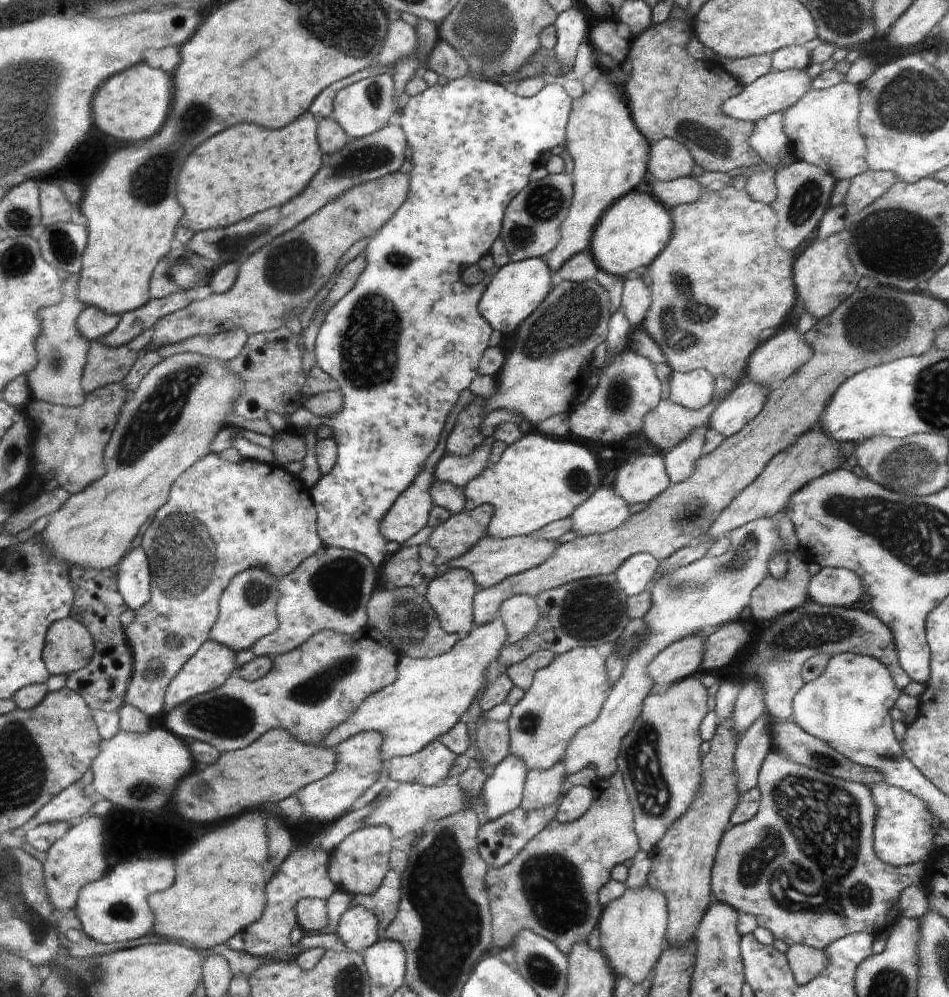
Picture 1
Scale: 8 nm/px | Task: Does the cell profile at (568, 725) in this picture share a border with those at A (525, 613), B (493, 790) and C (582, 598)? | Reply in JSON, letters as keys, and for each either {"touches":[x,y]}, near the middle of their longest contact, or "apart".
{"A":"apart","B":{"touches":[519,759]},"C":{"touches":[574,648]}}

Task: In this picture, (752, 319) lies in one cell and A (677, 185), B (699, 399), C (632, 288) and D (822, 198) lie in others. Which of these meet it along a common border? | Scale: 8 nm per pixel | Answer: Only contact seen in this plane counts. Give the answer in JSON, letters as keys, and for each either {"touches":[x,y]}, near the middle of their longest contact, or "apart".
{"A":{"touches":[691,202]},"B":{"touches":[696,369]},"C":{"touches":[649,303]},"D":{"touches":[776,230]}}

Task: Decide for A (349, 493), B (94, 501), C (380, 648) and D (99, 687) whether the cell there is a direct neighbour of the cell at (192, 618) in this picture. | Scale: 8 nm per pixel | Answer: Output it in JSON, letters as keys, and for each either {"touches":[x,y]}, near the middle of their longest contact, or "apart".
{"A":{"touches":[320,534]},"B":{"touches":[175,485]},"C":{"touches":[199,695]},"D":{"touches":[134,662]}}

